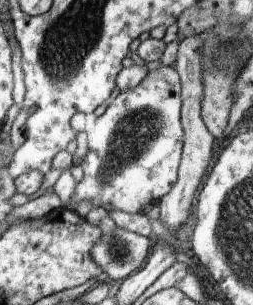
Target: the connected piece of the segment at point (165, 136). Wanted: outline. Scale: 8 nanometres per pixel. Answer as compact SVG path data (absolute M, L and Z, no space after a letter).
M161 67L148 72L148 76L133 90L121 91L110 101L107 110L99 116L92 117L87 129L89 152L80 165L84 178L76 188L72 200L63 205L65 209L76 210L76 203L91 199L95 206L104 207L111 204L115 211L139 213L145 204L160 200L173 188L178 180L178 169L182 158L184 131L180 120L182 106L179 74L171 67Z

